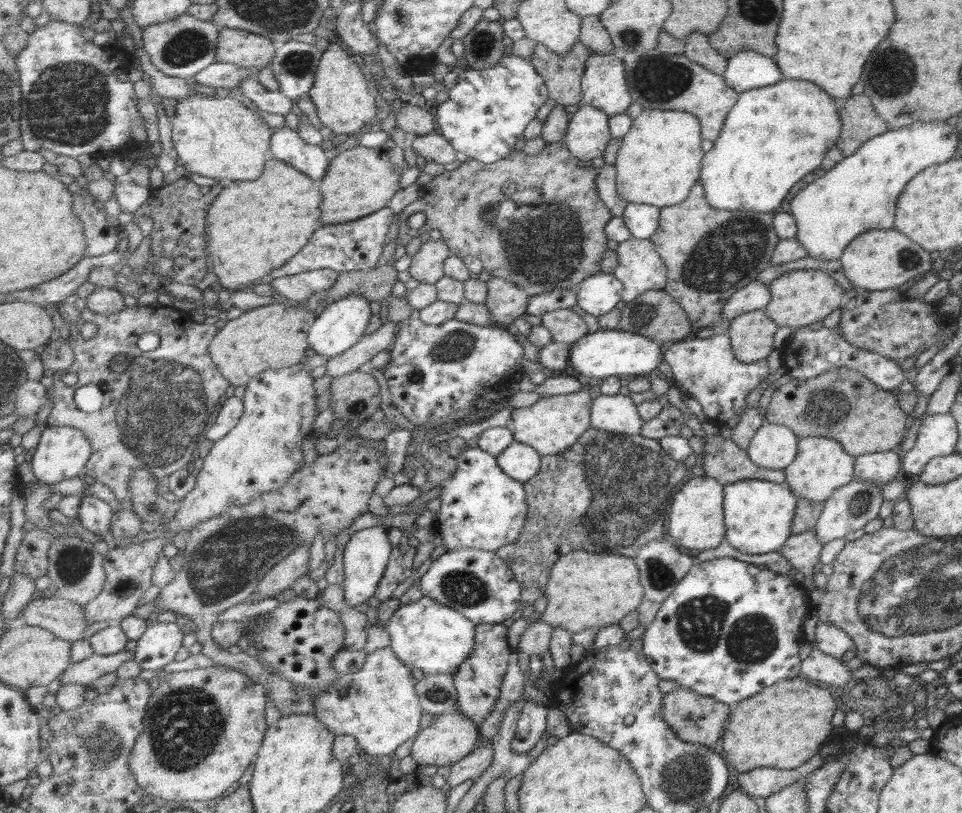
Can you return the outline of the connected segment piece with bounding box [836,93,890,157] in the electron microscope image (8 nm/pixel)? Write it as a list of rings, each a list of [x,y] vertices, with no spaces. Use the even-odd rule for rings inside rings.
[[[864,93],[847,97],[846,103],[839,106],[839,117],[842,132],[836,147],[844,157],[854,154],[870,138],[890,130]]]

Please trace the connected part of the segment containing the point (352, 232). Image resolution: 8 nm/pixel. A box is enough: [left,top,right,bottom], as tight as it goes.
[272,207,393,279]

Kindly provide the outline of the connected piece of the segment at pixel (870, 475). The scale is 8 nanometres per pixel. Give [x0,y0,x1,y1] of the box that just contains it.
[854,450,901,485]

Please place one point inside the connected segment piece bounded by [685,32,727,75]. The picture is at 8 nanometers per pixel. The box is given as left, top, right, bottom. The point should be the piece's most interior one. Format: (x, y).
(698, 49)

